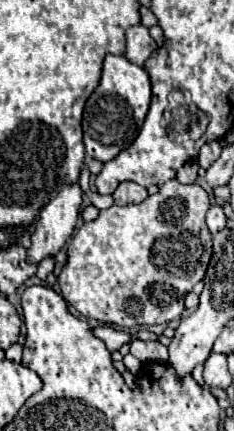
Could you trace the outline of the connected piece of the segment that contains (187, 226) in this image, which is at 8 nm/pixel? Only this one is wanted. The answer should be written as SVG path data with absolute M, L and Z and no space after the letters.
M169 180L157 194L141 204L101 210L97 220L85 222L73 236L67 252L67 266L57 276L63 298L85 318L121 328L169 324L171 320L179 320L185 310L185 294L203 280L211 260L211 234L205 224L209 206L209 194L201 186Z

